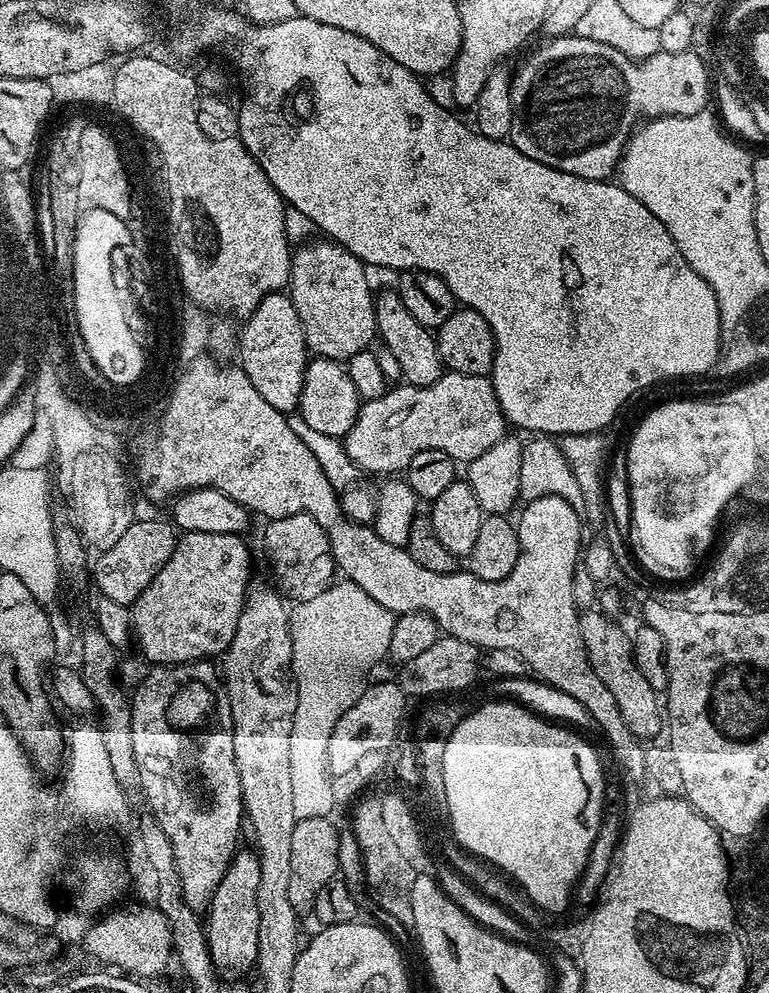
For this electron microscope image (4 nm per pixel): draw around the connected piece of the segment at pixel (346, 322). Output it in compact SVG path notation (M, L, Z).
M327 238L318 240L293 251L292 273L286 288L298 318L302 318L309 353L325 360L346 362L354 354L369 351L377 339L374 291L368 285L364 261Z

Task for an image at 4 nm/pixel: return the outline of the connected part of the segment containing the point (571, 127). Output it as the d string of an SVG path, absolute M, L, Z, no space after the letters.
M565 34L549 39L548 44L541 46L537 52L532 52L524 60L524 65L514 72L512 82L512 105L514 106L514 122L510 142L519 152L526 154L534 162L542 162L554 170L562 170L566 174L574 174L578 178L587 180L608 180L617 171L620 158L624 154L624 148L628 145L629 138L636 131L641 122L657 116L689 116L705 111L708 105L708 92L710 96L710 84L708 88L709 69L703 60L695 55L692 50L686 52L655 52L653 56L647 56L644 60L634 60L631 56L622 54L614 46L606 46L602 42L594 42L590 38L582 38L575 34Z

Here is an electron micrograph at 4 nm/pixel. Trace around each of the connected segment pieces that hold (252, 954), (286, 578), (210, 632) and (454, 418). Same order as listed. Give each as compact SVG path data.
M237 851L228 864L226 874L222 874L222 882L218 882L212 895L212 902L206 913L206 931L213 966L221 973L244 972L256 963L259 877L260 857L255 851Z
M305 513L288 515L286 518L271 520L266 524L264 544L278 578L281 593L294 601L310 601L328 587L331 587L336 575L333 554L329 539L322 526Z
M185 532L177 539L174 554L170 554L166 566L162 566L162 570L158 570L158 574L154 574L154 582L150 582L150 586L146 586L146 590L142 590L139 598L130 605L134 644L135 647L140 647L140 652L149 660L149 662L147 661L149 665L192 666L195 660L204 660L207 656L217 655L216 657L219 657L227 652L230 642L238 630L238 618L244 610L244 602L247 600L250 591L248 579L252 576L252 556L248 553L248 548L242 541L243 539L240 536L206 534L205 532Z
M445 371L444 375L438 378L438 382L434 382L425 388L416 388L413 384L404 382L399 386L393 387L384 395L374 398L373 400L363 401L360 405L360 413L354 422L354 426L350 429L347 436L343 437L342 443L344 449L348 451L348 456L356 463L357 469L363 473L366 472L392 472L388 474L400 474L405 471L410 462L410 458L414 458L414 454L418 454L422 450L442 450L442 454L446 454L452 460L457 462L467 462L478 458L478 454L486 454L486 450L490 450L492 446L499 440L505 439L506 430L509 431L510 425L504 418L504 411L498 402L498 394L496 393L496 384L491 381L488 376L475 376L474 374L458 374L457 372Z

